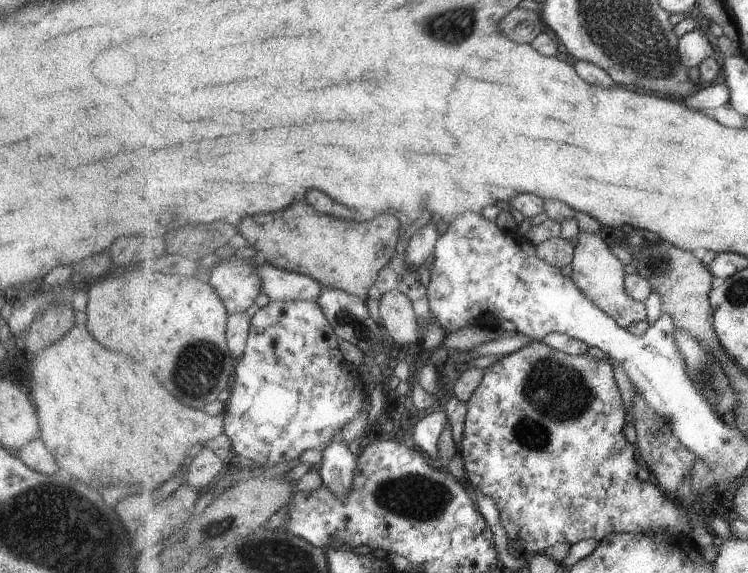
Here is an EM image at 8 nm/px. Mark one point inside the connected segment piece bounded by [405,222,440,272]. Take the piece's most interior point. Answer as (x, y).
(422, 245)

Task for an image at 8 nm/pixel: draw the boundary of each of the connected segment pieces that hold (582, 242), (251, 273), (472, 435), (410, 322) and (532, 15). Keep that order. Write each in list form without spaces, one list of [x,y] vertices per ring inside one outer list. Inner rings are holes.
[[[578,232],[575,247],[574,261],[572,262],[571,277],[575,284],[581,288],[599,308],[609,314],[621,327],[645,321],[647,318],[647,306],[643,301],[637,301],[629,297],[626,292],[626,277],[629,268],[623,266],[623,262],[611,251],[611,244],[604,234],[587,234]]]
[[[235,253],[223,258],[211,273],[210,283],[226,303],[230,316],[249,310],[262,293],[263,280],[257,274],[257,259]]]
[[[544,340],[533,341],[518,350],[517,352],[505,355],[492,366],[485,368],[485,376],[481,380],[481,386],[475,390],[475,394],[471,396],[469,402],[466,402],[467,413],[465,417],[463,438],[460,443],[460,454],[463,452],[463,462],[467,478],[471,485],[479,492],[491,496],[499,510],[501,511],[501,520],[511,542],[519,552],[531,552],[531,554],[543,553],[543,550],[551,548],[557,542],[569,542],[575,544],[587,538],[594,538],[597,542],[605,539],[609,534],[627,532],[627,533],[674,533],[684,532],[689,534],[691,526],[682,514],[681,507],[677,502],[671,502],[670,497],[663,493],[655,482],[641,482],[639,480],[639,470],[641,470],[642,462],[639,456],[635,454],[635,446],[631,448],[631,444],[627,442],[625,436],[625,424],[627,424],[627,414],[625,414],[625,406],[623,406],[623,398],[619,392],[619,386],[615,382],[615,372],[609,360],[598,360],[591,354],[570,355],[557,350],[555,347],[549,346]],[[629,446],[629,456],[621,458],[625,452],[625,448]]]
[[[398,290],[386,291],[381,296],[379,312],[386,335],[402,345],[416,346],[422,340],[422,324],[414,303],[407,294]]]
[[[539,5],[538,10],[527,10],[527,9],[515,9],[511,14],[507,14],[505,18],[503,18],[503,22],[500,24],[500,29],[505,37],[509,38],[509,40],[515,40],[515,42],[519,44],[532,44],[532,42],[545,30],[547,30],[547,26],[544,24],[544,20],[542,18],[542,14],[540,12]]]

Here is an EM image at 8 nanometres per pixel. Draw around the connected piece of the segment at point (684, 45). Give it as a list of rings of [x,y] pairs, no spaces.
[[[699,28],[693,29],[688,34],[682,36],[679,42],[679,57],[683,67],[687,69],[697,67],[709,56],[716,56],[713,52],[715,47],[711,46],[712,37],[703,34]]]

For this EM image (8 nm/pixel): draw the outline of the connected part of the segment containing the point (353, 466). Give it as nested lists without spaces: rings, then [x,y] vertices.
[[[335,439],[323,453],[320,473],[324,485],[335,491],[337,498],[347,498],[353,490],[353,479],[357,470],[357,448]]]

